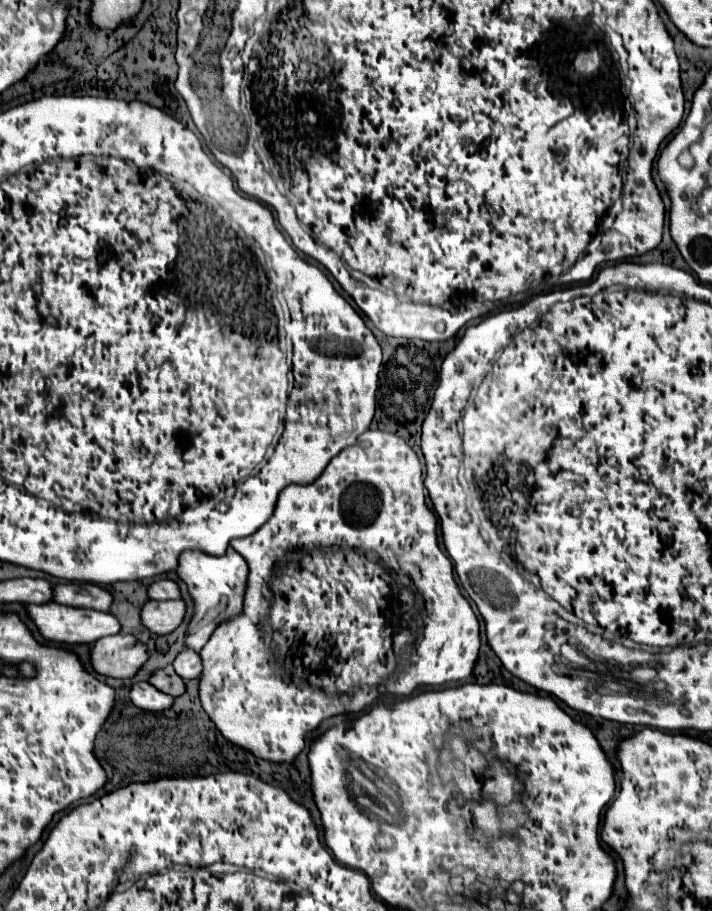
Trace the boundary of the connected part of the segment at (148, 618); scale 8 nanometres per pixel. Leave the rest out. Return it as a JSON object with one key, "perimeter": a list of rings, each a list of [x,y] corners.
{"perimeter":[[[149,600],[141,608],[141,624],[157,636],[173,632],[183,622],[183,616],[185,616],[183,600],[167,600],[167,602]]]}

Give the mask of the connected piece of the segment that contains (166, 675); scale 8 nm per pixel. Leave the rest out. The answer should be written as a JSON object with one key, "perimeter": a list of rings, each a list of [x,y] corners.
{"perimeter":[[[165,666],[161,670],[155,670],[147,682],[151,686],[155,686],[159,692],[175,696],[175,698],[185,692],[185,682],[179,680],[179,676],[175,676],[173,666]]]}

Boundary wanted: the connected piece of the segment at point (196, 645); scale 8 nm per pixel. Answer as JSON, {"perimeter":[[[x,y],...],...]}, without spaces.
{"perimeter":[[[229,548],[223,556],[211,556],[201,550],[185,550],[179,556],[179,566],[175,572],[177,578],[185,582],[187,592],[193,600],[193,616],[185,632],[185,646],[199,652],[207,644],[219,620],[225,620],[227,616],[235,616],[241,612],[243,592],[247,584],[247,562],[233,548]]]}

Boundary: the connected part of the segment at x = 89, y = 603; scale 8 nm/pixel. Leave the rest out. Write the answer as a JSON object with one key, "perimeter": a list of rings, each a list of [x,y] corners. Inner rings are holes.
{"perimeter":[[[55,584],[51,602],[107,612],[107,604],[111,604],[111,596],[107,596],[107,590],[95,584]]]}

